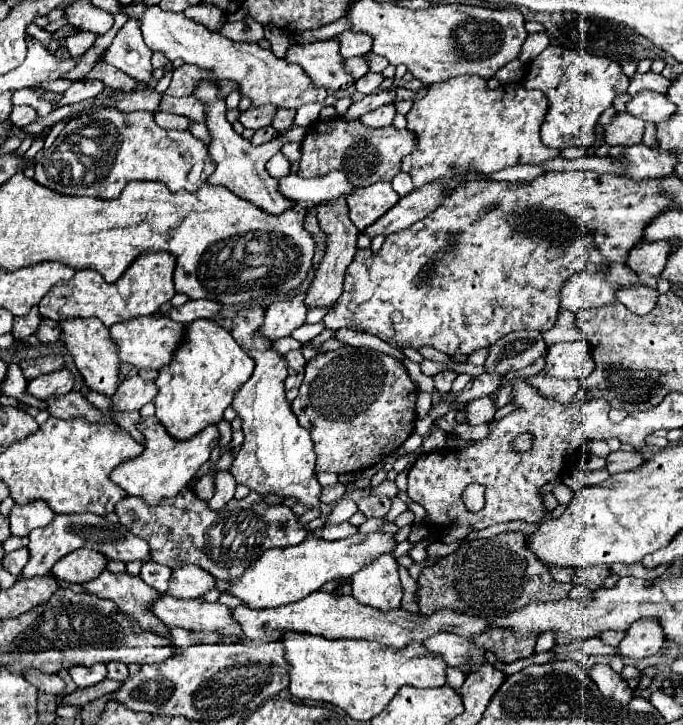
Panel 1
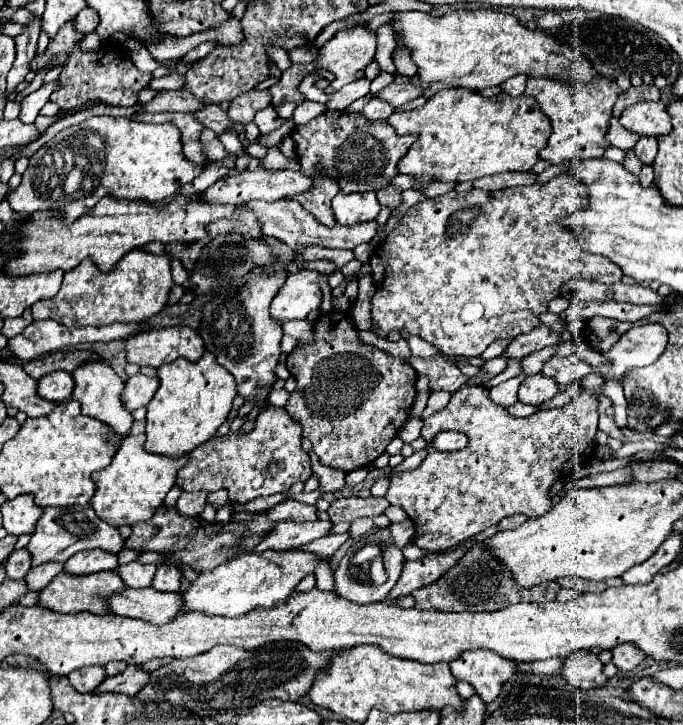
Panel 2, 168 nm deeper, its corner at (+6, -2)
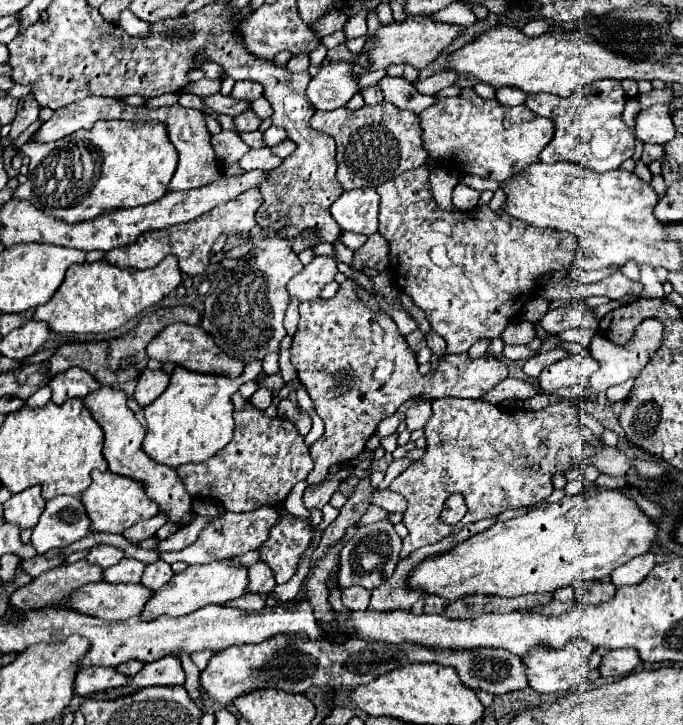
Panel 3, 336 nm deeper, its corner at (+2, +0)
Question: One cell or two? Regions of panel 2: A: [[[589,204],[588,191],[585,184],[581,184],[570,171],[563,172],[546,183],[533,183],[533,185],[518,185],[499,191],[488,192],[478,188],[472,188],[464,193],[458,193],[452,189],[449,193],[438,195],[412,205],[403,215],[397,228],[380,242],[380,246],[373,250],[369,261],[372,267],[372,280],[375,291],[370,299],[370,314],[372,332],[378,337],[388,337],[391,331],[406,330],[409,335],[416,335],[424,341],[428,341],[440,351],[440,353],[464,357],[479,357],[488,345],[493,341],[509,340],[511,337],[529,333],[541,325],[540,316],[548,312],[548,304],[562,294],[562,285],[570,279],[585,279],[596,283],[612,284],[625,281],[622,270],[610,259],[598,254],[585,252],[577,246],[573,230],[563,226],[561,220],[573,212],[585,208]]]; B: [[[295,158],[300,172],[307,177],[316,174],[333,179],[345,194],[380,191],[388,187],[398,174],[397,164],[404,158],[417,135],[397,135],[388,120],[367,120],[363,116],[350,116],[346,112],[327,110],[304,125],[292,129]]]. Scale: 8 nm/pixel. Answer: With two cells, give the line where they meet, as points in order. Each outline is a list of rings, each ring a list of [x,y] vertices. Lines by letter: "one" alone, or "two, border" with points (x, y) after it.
A: one
B: one

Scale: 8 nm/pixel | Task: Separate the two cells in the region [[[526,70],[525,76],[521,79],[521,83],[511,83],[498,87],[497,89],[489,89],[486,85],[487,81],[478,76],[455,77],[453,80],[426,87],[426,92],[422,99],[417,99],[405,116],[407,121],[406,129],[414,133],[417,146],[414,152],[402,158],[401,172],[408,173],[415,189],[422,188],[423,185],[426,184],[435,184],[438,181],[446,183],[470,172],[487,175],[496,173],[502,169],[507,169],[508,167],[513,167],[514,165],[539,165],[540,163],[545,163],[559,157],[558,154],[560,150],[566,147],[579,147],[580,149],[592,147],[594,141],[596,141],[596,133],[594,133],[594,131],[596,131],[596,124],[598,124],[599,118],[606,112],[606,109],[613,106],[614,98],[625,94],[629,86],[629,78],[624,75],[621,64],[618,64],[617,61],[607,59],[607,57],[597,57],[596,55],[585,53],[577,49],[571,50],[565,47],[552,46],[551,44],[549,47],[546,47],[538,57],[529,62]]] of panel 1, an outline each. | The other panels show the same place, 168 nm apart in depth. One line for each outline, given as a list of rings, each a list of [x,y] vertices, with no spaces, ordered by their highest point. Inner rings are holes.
[[[551,44],[529,62],[526,70],[521,85],[526,89],[542,91],[549,102],[540,133],[542,142],[548,148],[558,150],[592,147],[596,141],[594,131],[599,118],[613,106],[614,98],[625,94],[629,86],[629,78],[617,61]]]
[[[462,76],[455,77],[453,80],[444,81],[443,83],[437,83],[435,85],[430,85],[426,87],[426,92],[422,99],[417,99],[417,101],[412,104],[410,111],[406,113],[405,119],[407,121],[406,129],[409,129],[411,133],[414,133],[416,137],[417,146],[414,152],[406,155],[402,158],[401,172],[408,173],[411,178],[415,189],[422,188],[426,184],[435,184],[438,181],[449,182],[450,180],[462,177],[463,174],[467,173],[479,173],[479,174],[491,174],[496,173],[502,169],[507,169],[508,167],[513,167],[514,165],[520,164],[530,164],[539,165],[540,163],[545,163],[556,157],[559,157],[560,150],[554,148],[548,148],[541,139],[541,128],[544,124],[546,113],[548,111],[548,98],[540,90],[526,89],[521,83],[511,83],[505,86],[498,87],[497,89],[489,89],[487,87],[487,81],[483,80],[478,76]]]

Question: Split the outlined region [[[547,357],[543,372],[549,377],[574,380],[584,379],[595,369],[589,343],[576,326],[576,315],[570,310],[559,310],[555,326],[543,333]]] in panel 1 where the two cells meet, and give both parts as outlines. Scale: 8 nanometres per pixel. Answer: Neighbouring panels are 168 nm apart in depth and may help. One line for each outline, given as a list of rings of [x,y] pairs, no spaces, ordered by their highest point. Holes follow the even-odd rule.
[[[559,310],[555,326],[543,333],[547,346],[558,342],[583,340],[582,330],[576,326],[576,315],[570,310]]]
[[[586,340],[558,342],[547,346],[543,372],[549,377],[584,379],[595,369],[595,362]]]

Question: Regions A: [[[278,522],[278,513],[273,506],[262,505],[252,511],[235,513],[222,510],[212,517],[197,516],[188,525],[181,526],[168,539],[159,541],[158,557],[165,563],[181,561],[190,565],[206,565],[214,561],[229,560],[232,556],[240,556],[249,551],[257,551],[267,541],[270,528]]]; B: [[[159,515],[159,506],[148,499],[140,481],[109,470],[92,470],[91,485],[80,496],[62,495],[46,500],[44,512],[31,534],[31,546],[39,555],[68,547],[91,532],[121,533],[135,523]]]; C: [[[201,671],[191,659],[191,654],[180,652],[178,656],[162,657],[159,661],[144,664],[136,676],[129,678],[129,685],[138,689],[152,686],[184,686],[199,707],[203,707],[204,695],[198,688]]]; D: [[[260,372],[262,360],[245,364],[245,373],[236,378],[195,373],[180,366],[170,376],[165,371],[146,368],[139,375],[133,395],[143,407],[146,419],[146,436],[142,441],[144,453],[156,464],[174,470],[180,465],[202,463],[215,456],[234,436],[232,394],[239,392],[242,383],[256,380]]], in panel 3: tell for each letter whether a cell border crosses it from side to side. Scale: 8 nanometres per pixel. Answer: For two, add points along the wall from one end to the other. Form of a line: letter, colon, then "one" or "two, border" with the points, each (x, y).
A: two, border (210, 519), (191, 543), (179, 550), (161, 550), (159, 552)
B: two, border (79, 496), (78, 498), (90, 522), (91, 531)
C: two, border (178, 656), (177, 658), (185, 675), (183, 685)
D: two, border (170, 376), (165, 389), (143, 407)

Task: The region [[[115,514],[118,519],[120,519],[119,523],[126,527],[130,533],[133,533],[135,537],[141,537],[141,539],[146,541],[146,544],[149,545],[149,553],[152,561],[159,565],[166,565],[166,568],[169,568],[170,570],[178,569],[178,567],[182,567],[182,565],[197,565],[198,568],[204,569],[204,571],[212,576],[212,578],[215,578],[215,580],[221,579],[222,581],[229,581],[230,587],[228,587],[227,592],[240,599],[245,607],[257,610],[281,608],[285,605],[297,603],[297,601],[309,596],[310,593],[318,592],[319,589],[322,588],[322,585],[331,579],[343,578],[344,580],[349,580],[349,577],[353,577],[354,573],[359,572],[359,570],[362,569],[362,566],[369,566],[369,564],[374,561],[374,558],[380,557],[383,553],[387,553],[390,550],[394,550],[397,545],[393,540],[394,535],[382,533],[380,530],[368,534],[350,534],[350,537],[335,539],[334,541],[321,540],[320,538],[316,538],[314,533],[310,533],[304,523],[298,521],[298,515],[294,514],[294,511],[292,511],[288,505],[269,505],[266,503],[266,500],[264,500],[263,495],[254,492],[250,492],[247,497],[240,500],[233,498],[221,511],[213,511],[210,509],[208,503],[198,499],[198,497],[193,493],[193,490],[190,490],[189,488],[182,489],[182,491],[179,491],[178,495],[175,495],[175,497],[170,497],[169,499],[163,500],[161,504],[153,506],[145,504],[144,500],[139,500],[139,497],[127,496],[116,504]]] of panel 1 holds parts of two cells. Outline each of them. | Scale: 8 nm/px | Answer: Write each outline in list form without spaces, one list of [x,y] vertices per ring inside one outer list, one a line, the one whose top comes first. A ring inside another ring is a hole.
[[[182,489],[175,497],[163,500],[159,505],[147,505],[139,497],[124,497],[116,504],[115,514],[119,523],[126,527],[135,537],[141,537],[149,545],[151,560],[159,565],[166,565],[170,570],[182,565],[194,564],[204,569],[212,578],[222,581],[233,581],[240,577],[243,570],[257,561],[261,553],[268,549],[284,548],[297,545],[310,533],[304,523],[300,523],[298,515],[288,505],[269,505],[264,496],[250,492],[247,497],[236,500],[233,498],[221,511],[213,511],[206,501],[196,497],[193,490]]]
[[[379,530],[375,533],[356,533],[350,534],[350,537],[324,541],[316,538],[314,533],[309,533],[297,545],[268,549],[261,553],[257,561],[243,570],[240,577],[229,581],[227,592],[240,599],[249,609],[273,609],[297,603],[310,593],[318,592],[331,579],[349,580],[362,566],[369,566],[374,558],[394,550],[397,544],[393,536]]]

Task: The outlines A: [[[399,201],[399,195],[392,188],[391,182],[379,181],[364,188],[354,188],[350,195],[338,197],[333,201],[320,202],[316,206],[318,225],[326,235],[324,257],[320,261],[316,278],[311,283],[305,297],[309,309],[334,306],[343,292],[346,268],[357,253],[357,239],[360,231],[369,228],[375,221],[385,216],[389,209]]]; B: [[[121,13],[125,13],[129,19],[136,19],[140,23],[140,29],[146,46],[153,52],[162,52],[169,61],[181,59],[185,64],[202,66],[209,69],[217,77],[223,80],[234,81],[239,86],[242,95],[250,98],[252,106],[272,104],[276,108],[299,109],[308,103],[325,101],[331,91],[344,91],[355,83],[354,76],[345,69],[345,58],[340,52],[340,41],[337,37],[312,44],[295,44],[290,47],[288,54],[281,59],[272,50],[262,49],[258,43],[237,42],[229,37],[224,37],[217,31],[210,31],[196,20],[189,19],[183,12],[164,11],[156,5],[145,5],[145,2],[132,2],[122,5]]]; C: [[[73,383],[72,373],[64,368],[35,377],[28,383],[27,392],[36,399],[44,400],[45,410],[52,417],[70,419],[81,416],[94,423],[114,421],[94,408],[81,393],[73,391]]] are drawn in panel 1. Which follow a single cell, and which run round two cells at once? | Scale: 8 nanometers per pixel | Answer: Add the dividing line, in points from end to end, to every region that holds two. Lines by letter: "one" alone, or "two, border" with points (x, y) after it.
A: two, border (347, 196), (345, 201), (349, 220), (359, 231)
B: two, border (284, 58), (290, 62), (295, 62), (315, 85), (323, 86), (330, 92)
C: two, border (72, 391), (52, 395), (44, 400)

